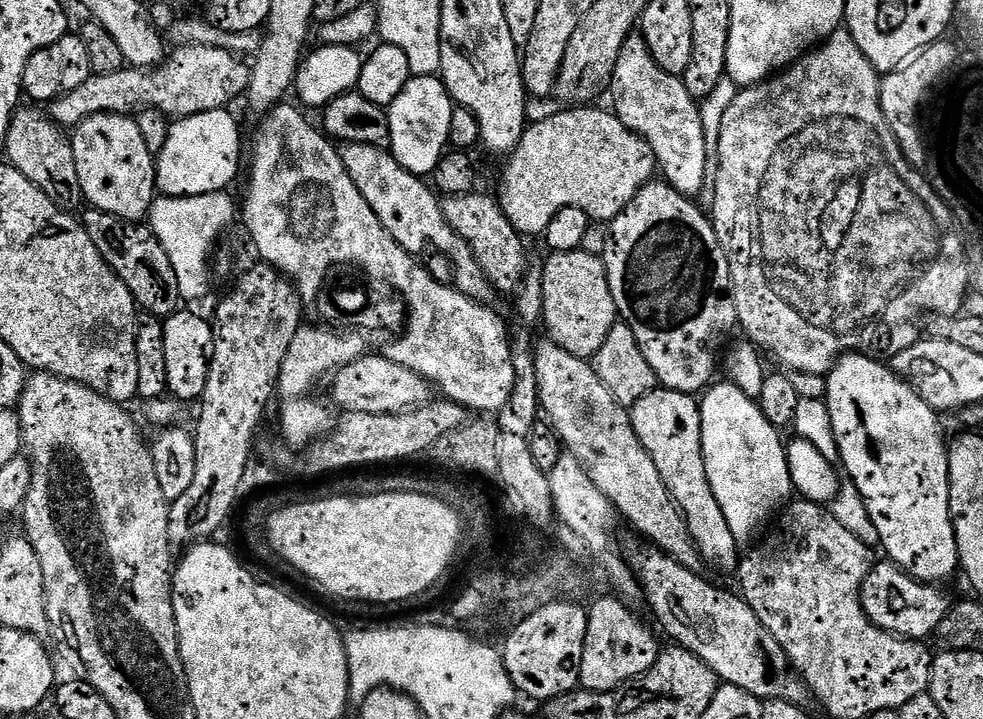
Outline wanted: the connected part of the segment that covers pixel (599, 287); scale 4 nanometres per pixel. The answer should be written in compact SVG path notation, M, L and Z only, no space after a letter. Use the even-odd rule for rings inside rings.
M582 250L552 252L542 267L544 278L544 314L542 324L548 327L552 343L562 346L580 360L595 357L596 351L606 342L606 334L618 323L614 294L610 294L608 271L601 257L591 256Z

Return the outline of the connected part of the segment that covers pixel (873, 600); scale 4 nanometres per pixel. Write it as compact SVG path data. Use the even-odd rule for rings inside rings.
M891 562L873 563L864 579L864 587L860 590L860 601L864 603L864 613L872 623L895 636L909 640L923 641L924 636L931 637L948 612L950 600L947 600L938 587L928 582L921 582Z

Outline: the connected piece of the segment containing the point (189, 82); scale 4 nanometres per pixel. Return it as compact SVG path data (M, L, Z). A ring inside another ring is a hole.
M208 42L204 46L190 44L178 48L173 56L171 53L163 63L151 70L128 66L124 71L114 74L93 74L76 90L70 90L64 96L51 101L51 119L60 126L75 126L82 123L87 116L136 114L141 110L162 112L169 118L183 118L228 108L231 100L236 100L239 96L241 99L247 93L252 70L234 53L227 52L224 48L213 48Z

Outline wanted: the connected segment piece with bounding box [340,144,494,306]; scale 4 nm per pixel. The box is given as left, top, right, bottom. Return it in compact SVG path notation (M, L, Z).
M344 144L340 157L354 186L358 186L358 194L370 202L370 210L378 214L378 222L386 226L386 230L406 251L420 254L423 248L432 247L445 252L456 267L456 289L480 305L489 303L487 300L494 296L492 284L486 278L482 266L478 266L468 243L446 222L437 193L421 177L407 172L391 151L374 146Z

